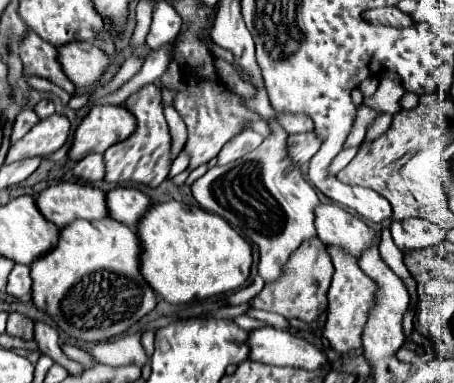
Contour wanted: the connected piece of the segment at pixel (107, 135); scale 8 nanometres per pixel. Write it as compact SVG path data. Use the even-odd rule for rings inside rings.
M95 106L77 126L67 156L77 162L91 152L103 154L115 142L125 140L133 130L135 118L123 106Z

